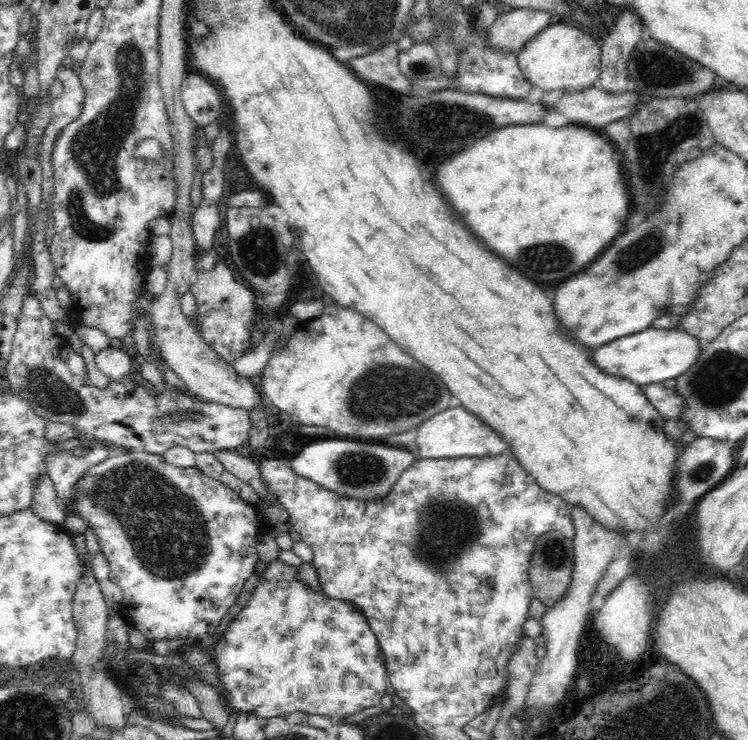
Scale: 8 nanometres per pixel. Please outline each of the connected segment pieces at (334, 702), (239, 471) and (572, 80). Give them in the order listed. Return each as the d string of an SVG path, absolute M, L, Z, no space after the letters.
M258 560L256 564L256 572L263 574L259 580L258 586L252 592L247 604L239 612L235 619L233 619L223 632L218 640L214 642L196 640L190 647L206 647L207 652L213 656L216 663L216 672L220 673L220 687L219 690L224 690L228 696L228 702L231 708L236 708L239 712L254 712L260 719L272 718L275 716L290 716L296 717L298 712L304 711L310 714L320 714L320 716L328 716L334 720L344 719L350 714L356 714L364 708L372 708L372 706L379 706L380 700L386 693L388 686L387 670L384 664L384 655L380 648L378 638L372 632L367 618L362 614L351 602L344 602L337 598L328 598L324 593L312 590L311 587L304 585L301 581L296 579L296 571L298 567L288 566L283 560L274 560L269 562L269 565Z
M216 450L214 457L220 461L220 464L222 464L230 474L234 474L234 476L240 478L242 482L249 484L258 494L259 498L266 498L266 496L268 496L267 487L261 481L259 461L254 461L252 458L242 458L242 456L238 456L234 450Z
M554 21L517 52L518 64L526 80L544 90L544 93L552 90L584 90L598 84L601 41L576 26Z

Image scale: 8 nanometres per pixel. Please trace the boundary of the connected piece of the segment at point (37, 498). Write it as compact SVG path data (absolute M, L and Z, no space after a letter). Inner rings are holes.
M41 474L34 484L34 498L30 504L34 515L59 527L65 523L65 513L57 502L57 492L49 474Z

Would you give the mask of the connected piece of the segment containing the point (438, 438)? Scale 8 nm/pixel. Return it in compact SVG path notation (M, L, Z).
M453 404L451 408L434 414L424 423L419 424L416 428L413 440L417 443L416 456L420 459L437 459L437 458L462 458L462 457L488 457L506 454L509 445L499 436L499 434L480 418L460 406Z

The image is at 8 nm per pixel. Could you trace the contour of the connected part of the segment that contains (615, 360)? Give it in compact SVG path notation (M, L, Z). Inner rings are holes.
M652 327L593 348L591 361L606 375L612 375L612 377L618 377L618 379L629 379L633 384L644 386L661 384L666 379L680 377L697 361L699 352L703 348L704 343L702 341L683 330L677 328L655 329Z

